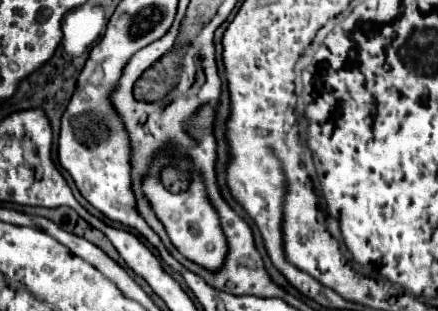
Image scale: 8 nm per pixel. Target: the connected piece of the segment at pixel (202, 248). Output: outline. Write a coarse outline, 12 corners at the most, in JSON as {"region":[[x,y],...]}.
{"region":[[151,165],[143,191],[187,259],[221,267],[227,241],[195,175],[185,193],[159,185]]}

